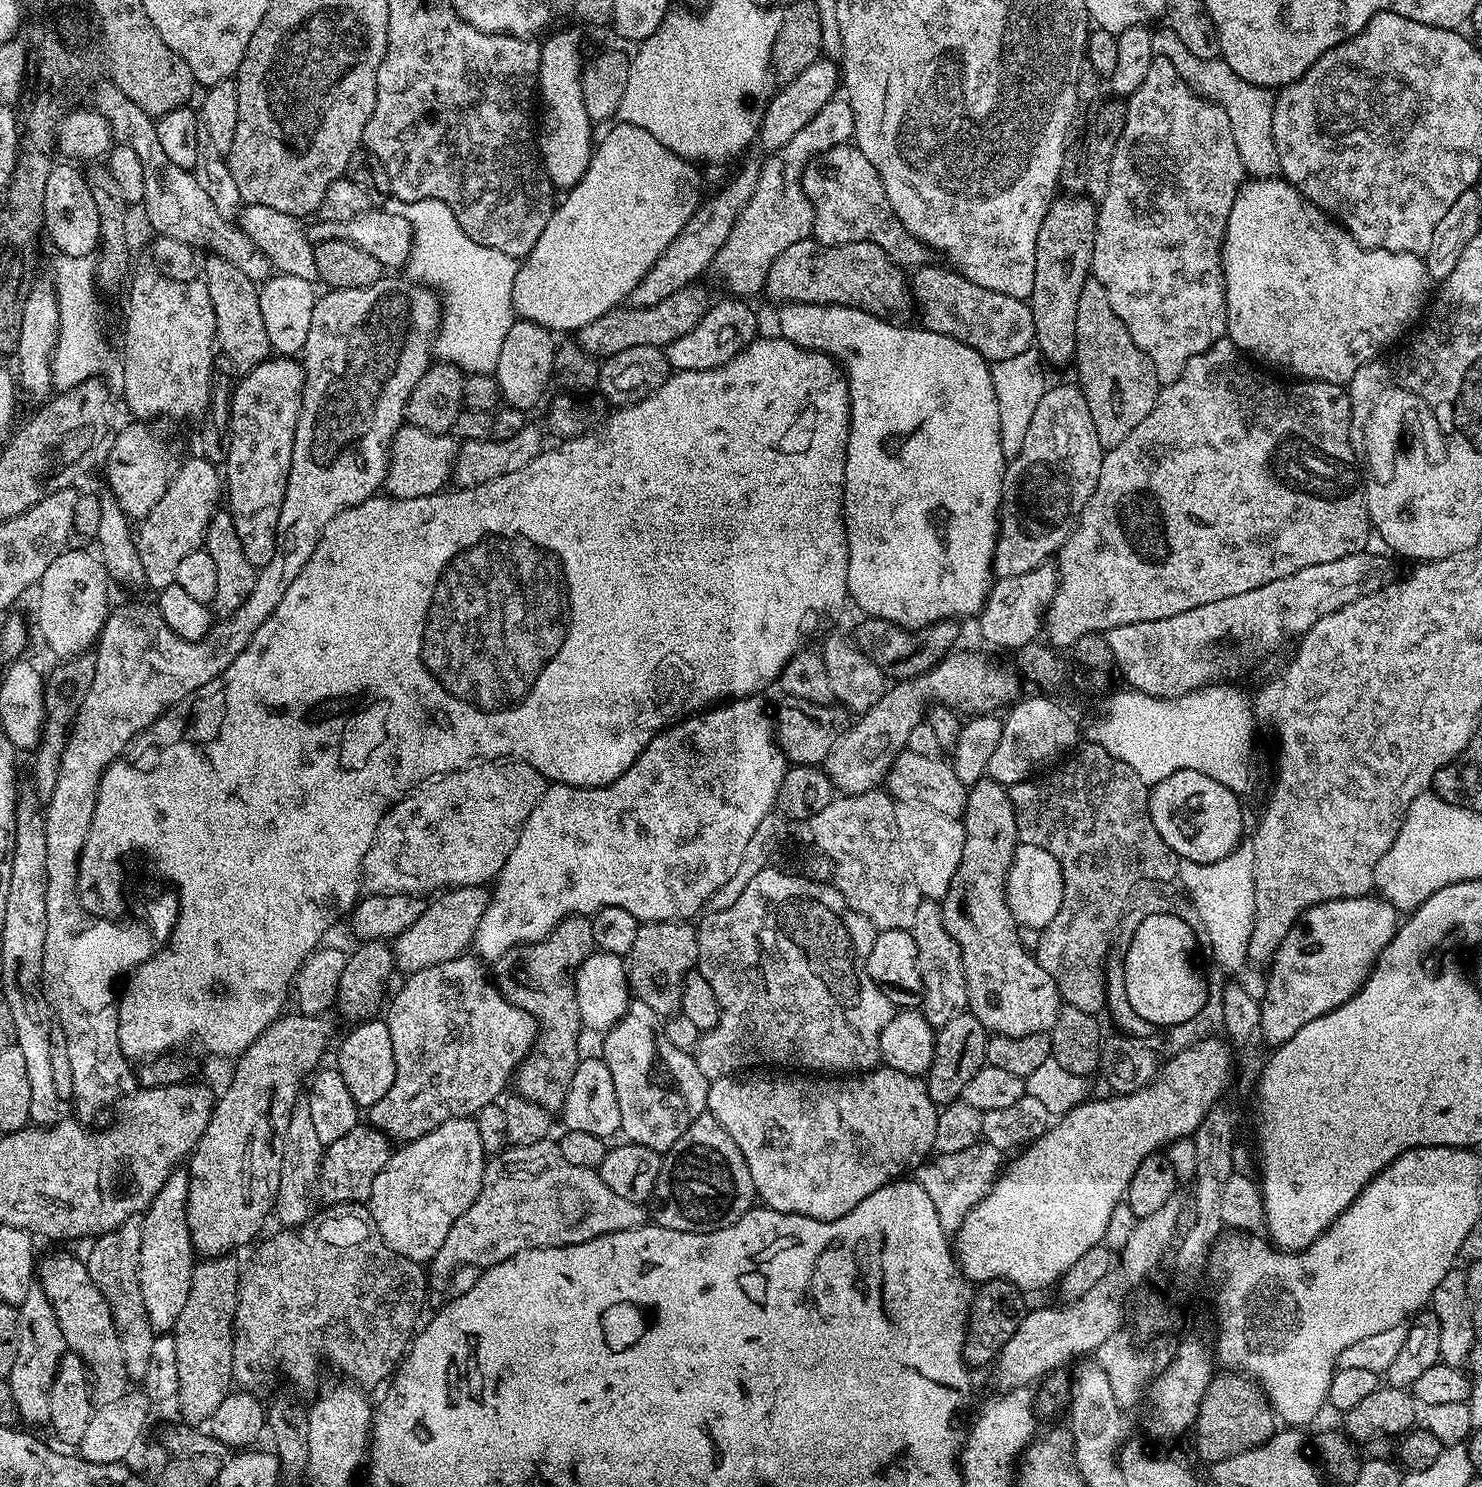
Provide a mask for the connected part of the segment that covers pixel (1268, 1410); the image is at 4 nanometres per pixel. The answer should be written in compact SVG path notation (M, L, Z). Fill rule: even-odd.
M1224 1370L1213 1376L1194 1425L1196 1452L1202 1459L1215 1462L1242 1454L1265 1444L1277 1431L1278 1417L1264 1389L1253 1377L1235 1370Z

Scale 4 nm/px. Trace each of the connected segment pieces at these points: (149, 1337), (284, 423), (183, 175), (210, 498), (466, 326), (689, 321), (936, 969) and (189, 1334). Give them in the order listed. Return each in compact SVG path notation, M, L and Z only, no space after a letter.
M143 1215L126 1218L114 1230L95 1237L91 1241L92 1249L86 1255L90 1278L102 1290L122 1342L122 1355L126 1357L126 1374L129 1381L143 1382L146 1370L150 1366L150 1354L154 1350L154 1338L157 1333L146 1318L146 1302L142 1302L142 1286L138 1282L138 1254L142 1250Z
M277 355L262 361L254 370L243 373L232 390L230 443L226 461L226 508L234 518L234 528L242 541L242 551L255 568L262 569L274 558L278 534L278 514L282 514L282 498L286 498L286 482L290 474L290 454L294 450L296 423L300 417L304 391L304 365L299 359Z
M114 83L96 84L94 91L102 96L106 108L114 106L112 112L126 112L124 116L128 116L130 124L138 122L138 130L144 130L144 132L130 132L130 150L135 150L138 158L142 158L146 185L142 211L148 215L148 224L153 228L153 233L156 236L178 238L178 242L191 244L196 250L212 248L208 250L226 258L226 262L234 262L234 266L238 266L238 270L242 270L246 278L250 278L258 286L263 285L274 272L270 258L266 258L266 254L262 254L262 250L256 248L256 244L244 233L243 228L219 216L213 203L210 202L209 195L198 186L189 169L170 162L170 157L158 143L156 120L148 116L146 110L142 110L142 106L130 102L130 98L126 98L126 94L122 94L122 90L118 90L118 86Z
M196 454L193 460L186 461L181 468L179 465L173 471L166 494L162 494L158 506L154 506L154 510L150 510L150 514L139 521L138 535L135 537L148 588L159 590L176 582L176 571L182 558L203 548L204 535L210 526L212 515L221 504L221 469L204 459L203 455Z
M395 198L388 202L387 212L402 214L412 227L412 253L408 255L406 272L412 275L409 277L415 283L442 293L440 330L434 345L435 359L458 366L465 374L486 376L495 373L502 341L514 319L512 291L517 257L474 242L474 238L467 236L462 226L458 226L458 218L454 218L450 206L442 202L405 202Z
M689 286L670 294L656 306L634 308L631 306L617 306L611 308L602 318L594 318L580 331L575 333L574 340L580 348L595 358L607 358L614 354L622 354L622 350L631 350L633 346L654 346L664 348L674 342L679 336L685 336L698 326L698 322L708 312L710 299L708 292L700 286Z
M921 899L918 915L914 918L914 926L910 929L914 938L914 946L918 946L918 974L922 974L924 987L924 1003L922 1011L933 1029L939 1030L950 1022L950 1018L958 1018L958 1014L968 1011L968 991L966 990L966 974L962 970L962 958L958 942L946 930L940 904L935 900Z
M225 1254L204 1258L193 1267L190 1295L174 1329L178 1354L178 1401L185 1421L200 1426L211 1421L222 1398L234 1388L234 1346L232 1327L236 1317L236 1300L240 1296L241 1261Z

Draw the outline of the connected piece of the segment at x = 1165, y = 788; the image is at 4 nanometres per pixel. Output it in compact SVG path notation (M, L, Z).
M1178 770L1151 785L1148 809L1158 834L1162 834L1162 842L1166 842L1180 860L1213 864L1241 843L1244 820L1240 817L1240 800L1241 797L1222 786L1222 782L1214 782L1214 778L1198 770Z

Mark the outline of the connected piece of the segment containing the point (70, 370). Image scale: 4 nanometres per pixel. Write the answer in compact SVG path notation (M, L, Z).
M57 255L54 287L60 311L58 342L52 355L52 386L57 393L68 392L93 379L108 360L108 344L100 329L100 308L96 305L97 261L92 256Z

